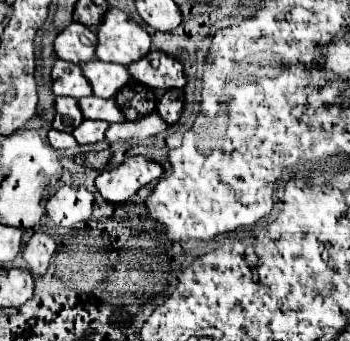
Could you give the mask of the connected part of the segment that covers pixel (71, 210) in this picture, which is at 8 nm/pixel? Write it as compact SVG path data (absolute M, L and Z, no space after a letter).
M63 185L49 201L47 201L47 215L53 223L63 227L73 227L73 223L87 221L91 217L95 197L85 187L71 187Z

